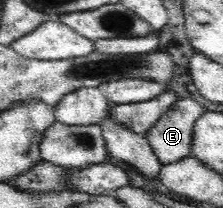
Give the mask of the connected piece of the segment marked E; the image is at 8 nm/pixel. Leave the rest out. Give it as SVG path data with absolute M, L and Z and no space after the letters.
M182 96L146 132L147 141L161 165L191 156L193 129L205 106L191 96Z

